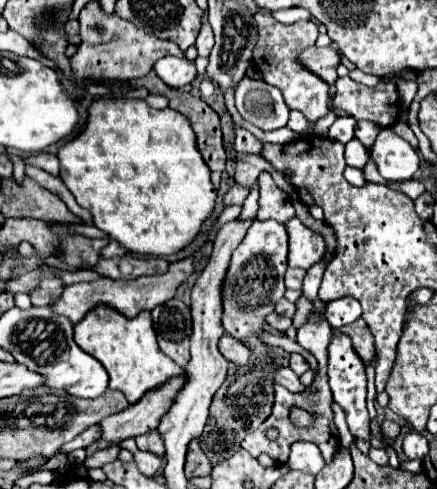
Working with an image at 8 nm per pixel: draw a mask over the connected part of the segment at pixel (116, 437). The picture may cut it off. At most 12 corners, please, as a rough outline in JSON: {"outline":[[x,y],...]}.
{"outline":[[185,372],[99,422],[99,440],[119,444],[157,428]]}

